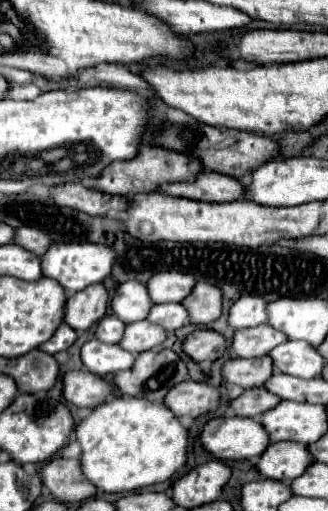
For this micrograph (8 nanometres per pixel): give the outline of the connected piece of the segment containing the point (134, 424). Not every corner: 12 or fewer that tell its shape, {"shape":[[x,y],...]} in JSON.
{"shape":[[114,398],[78,426],[84,476],[132,492],[176,476],[188,432]]}

